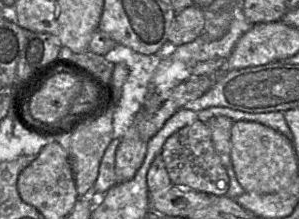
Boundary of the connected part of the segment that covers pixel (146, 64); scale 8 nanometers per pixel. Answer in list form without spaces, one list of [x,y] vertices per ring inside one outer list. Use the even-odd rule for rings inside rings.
[[[119,44],[103,57],[113,64],[124,63],[129,69],[129,75],[122,87],[122,93],[113,114],[113,139],[122,139],[124,137],[132,126],[134,118],[146,97],[171,90],[192,77],[193,66],[189,66],[182,61],[162,59],[157,54],[143,55]]]

